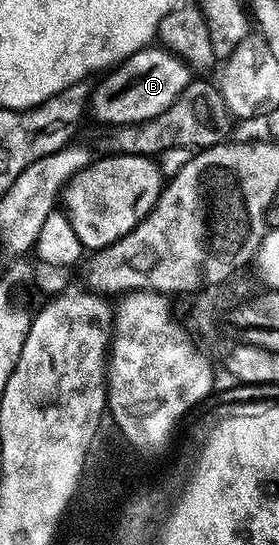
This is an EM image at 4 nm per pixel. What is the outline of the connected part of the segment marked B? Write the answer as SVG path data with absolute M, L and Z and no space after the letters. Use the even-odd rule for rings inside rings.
M145 48L134 52L111 67L90 90L90 114L104 126L121 126L150 120L164 112L179 98L192 81L192 72L180 58L163 48Z

